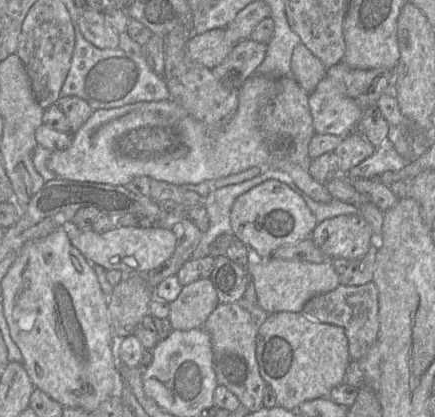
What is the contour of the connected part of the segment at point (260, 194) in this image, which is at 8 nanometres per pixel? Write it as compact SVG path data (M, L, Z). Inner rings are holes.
M269 179L257 185L256 187L253 187L249 191L243 193L242 195L240 195L233 203L231 213L230 213L230 223L231 223L233 235L236 237L236 239L241 241L243 244L245 244L251 251L254 251L256 253L256 257L270 257L270 258L273 256L274 251L282 246L293 245L303 239L311 238L312 232L318 225L318 222L314 214L306 204L305 200L298 193L296 193L292 188L290 188L287 184L282 183L275 179Z

